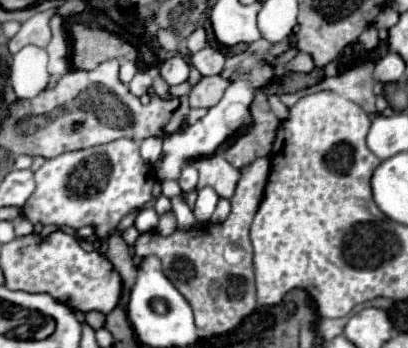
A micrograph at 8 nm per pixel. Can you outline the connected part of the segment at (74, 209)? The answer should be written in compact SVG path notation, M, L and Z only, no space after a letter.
M117 139L117 141L105 143L105 145L97 145L97 147L81 149L81 151L71 151L71 153L63 153L55 159L47 159L43 163L43 167L35 171L35 183L37 183L35 193L23 205L23 215L33 225L43 223L43 225L55 225L55 227L69 227L75 231L85 225L95 225L97 235L103 239L105 235L115 231L115 227L119 225L119 221L127 213L141 209L143 205L147 205L153 199L151 189L157 183L157 177L153 173L153 167L149 163L145 163L143 157L139 155L137 141Z

